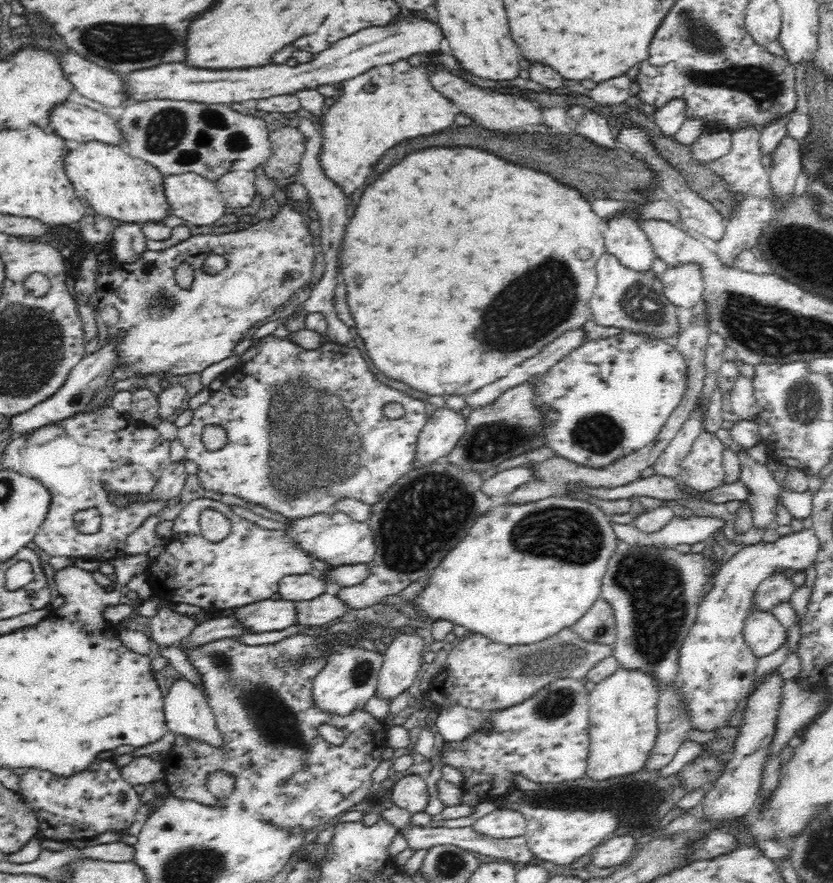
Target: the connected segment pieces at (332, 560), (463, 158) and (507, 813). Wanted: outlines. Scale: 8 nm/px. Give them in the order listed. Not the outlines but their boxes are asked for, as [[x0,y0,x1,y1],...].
[[288,510,376,564],[340,146,607,396],[474,807,528,838]]

